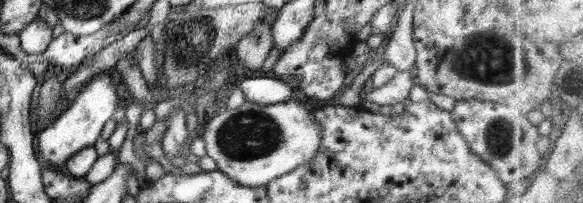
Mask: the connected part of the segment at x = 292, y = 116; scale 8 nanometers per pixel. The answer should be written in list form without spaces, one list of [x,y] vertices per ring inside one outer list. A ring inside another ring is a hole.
[[[290,98],[284,103],[274,105],[246,101],[236,109],[220,110],[219,114],[210,118],[207,123],[202,123],[200,135],[206,142],[206,155],[216,162],[218,171],[222,171],[240,187],[266,187],[268,183],[309,163],[316,156],[323,129],[313,117],[309,104],[298,98]]]

